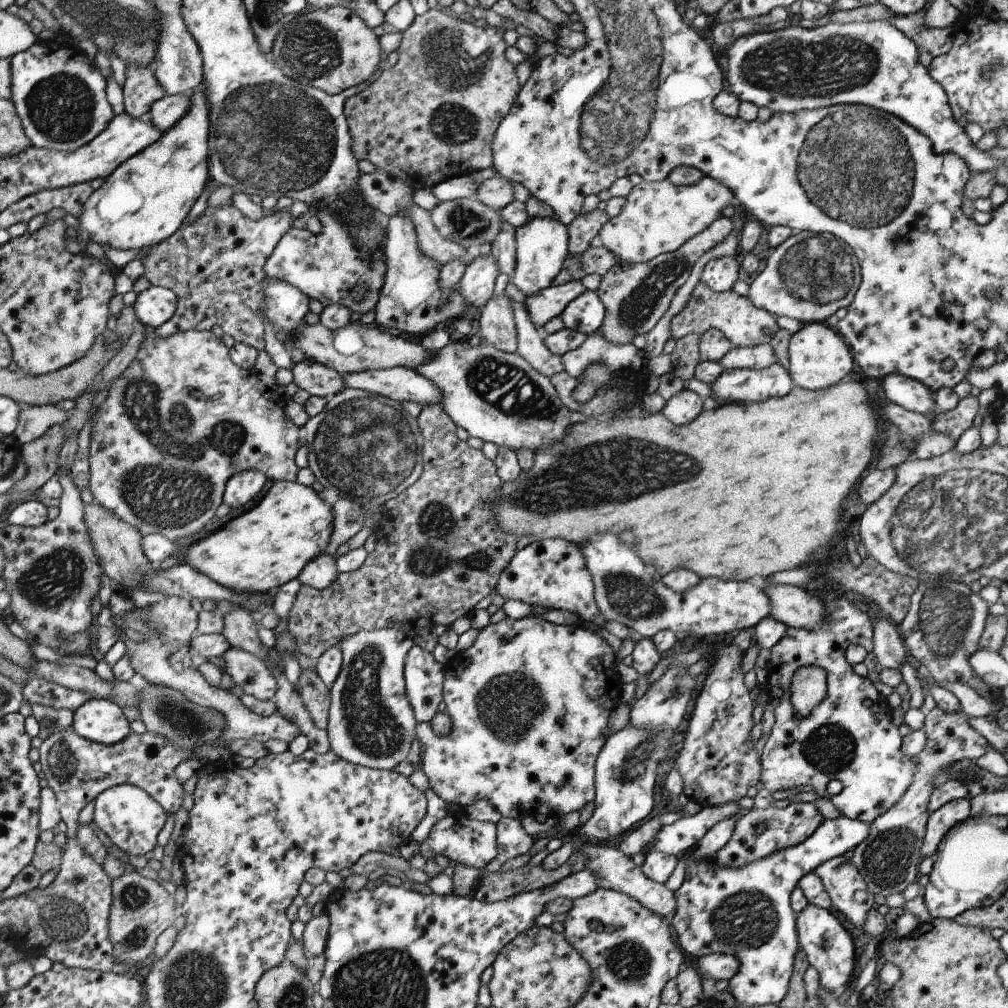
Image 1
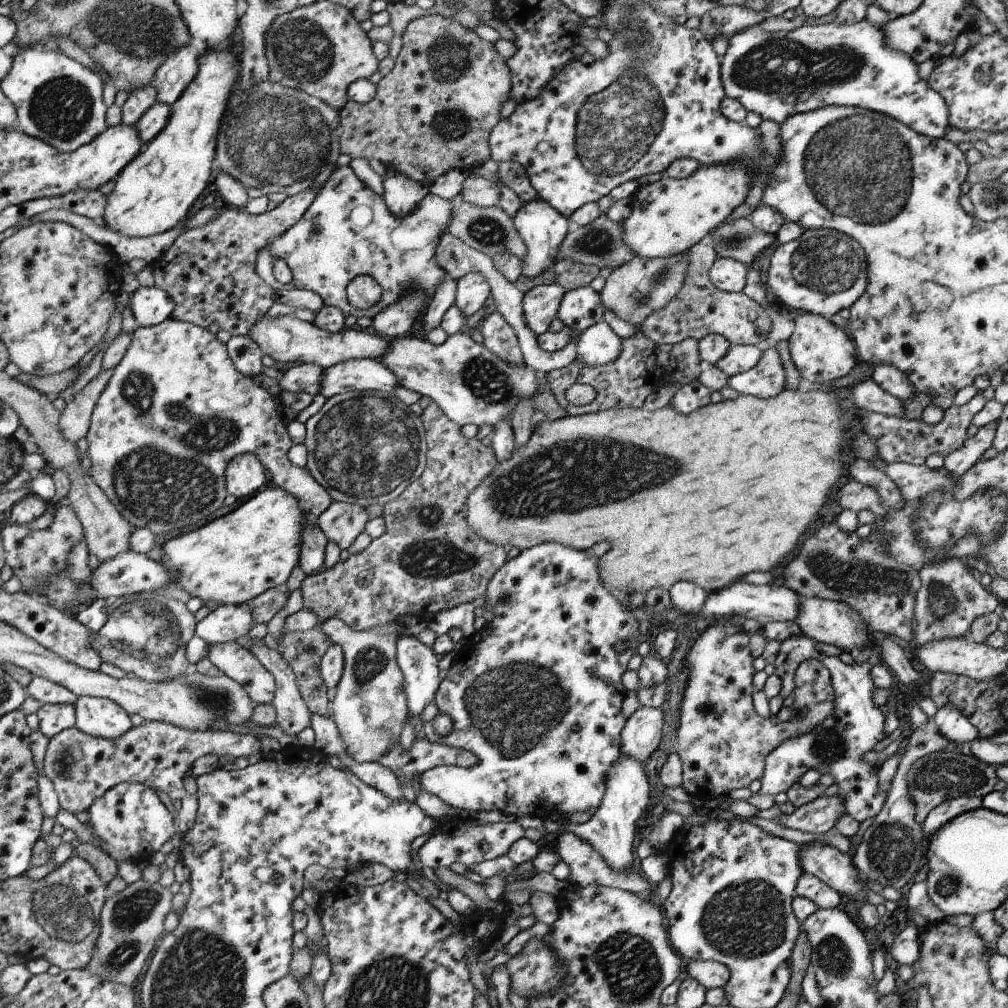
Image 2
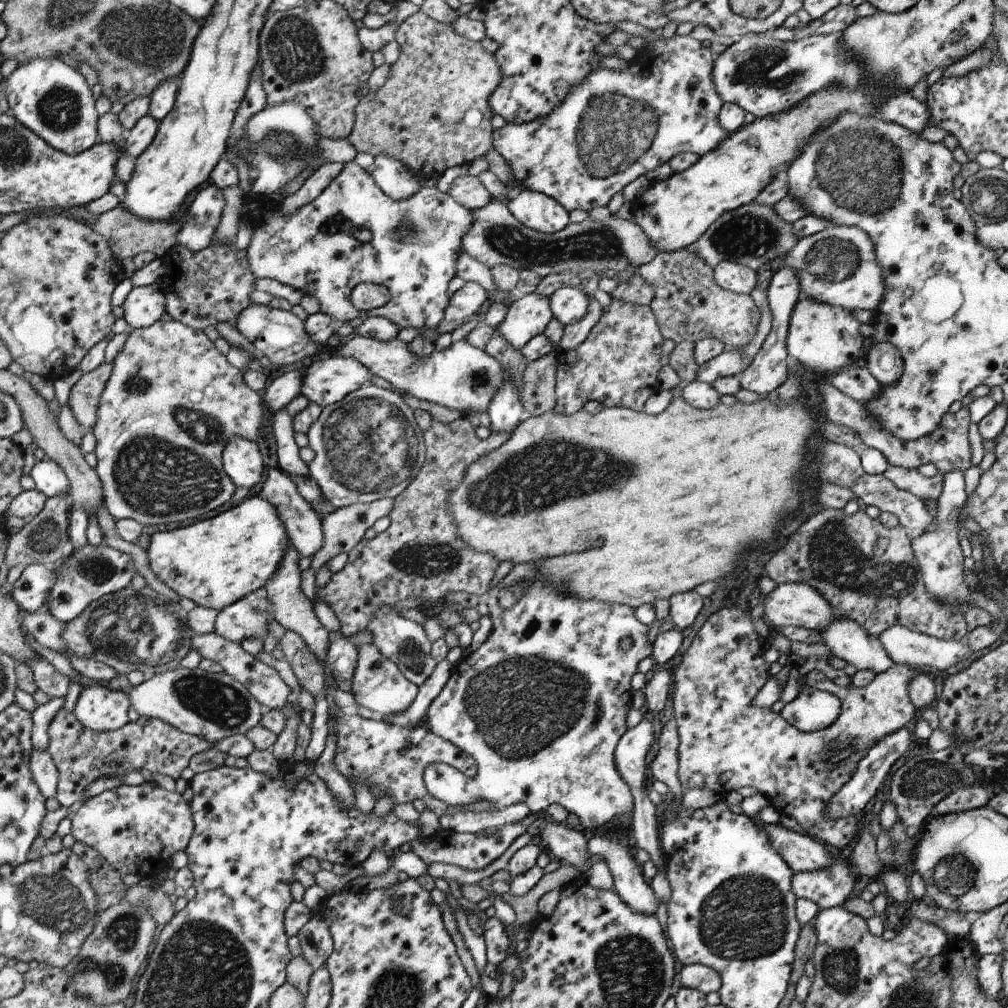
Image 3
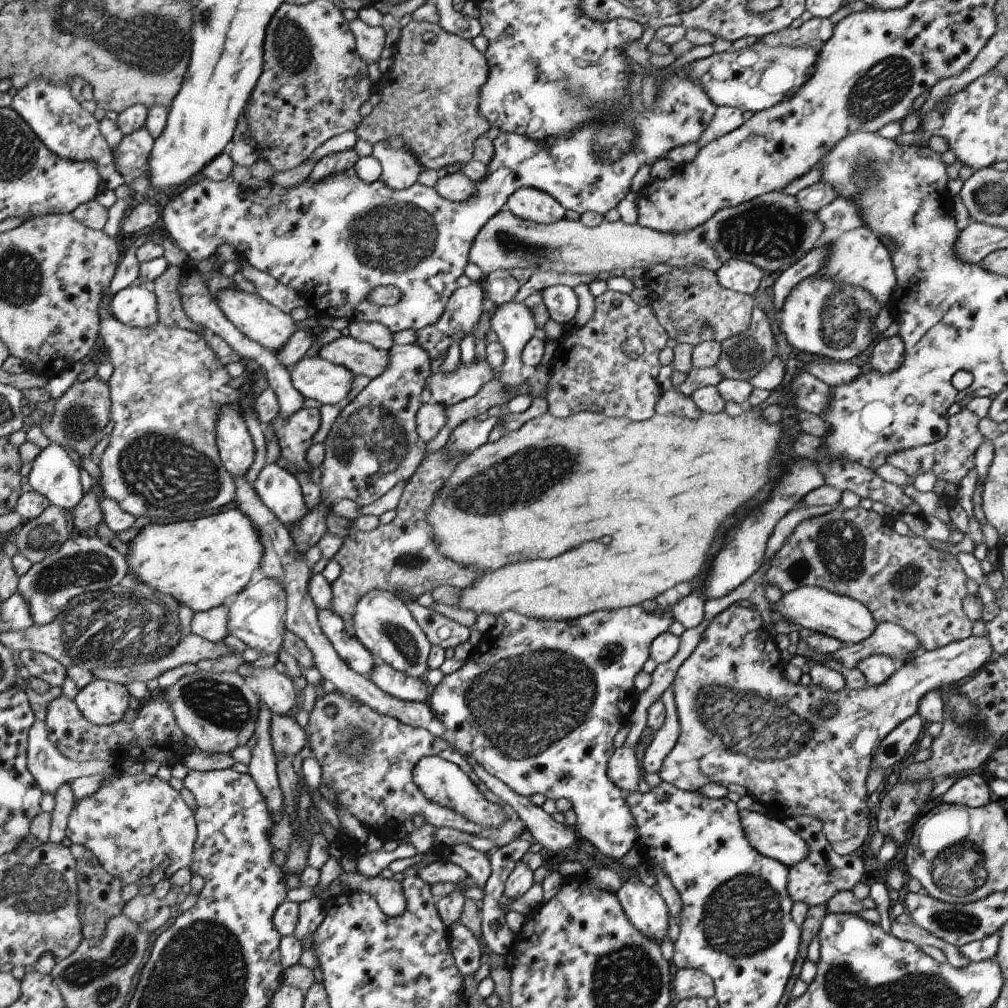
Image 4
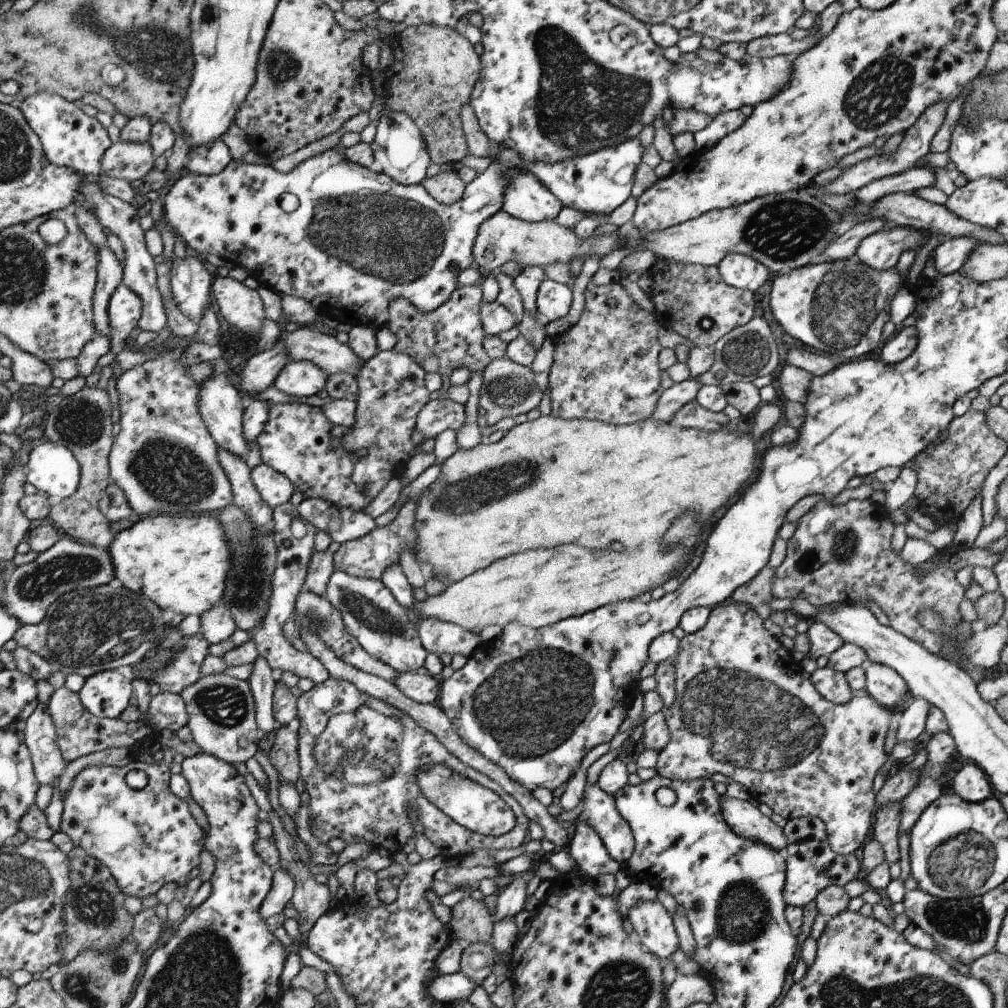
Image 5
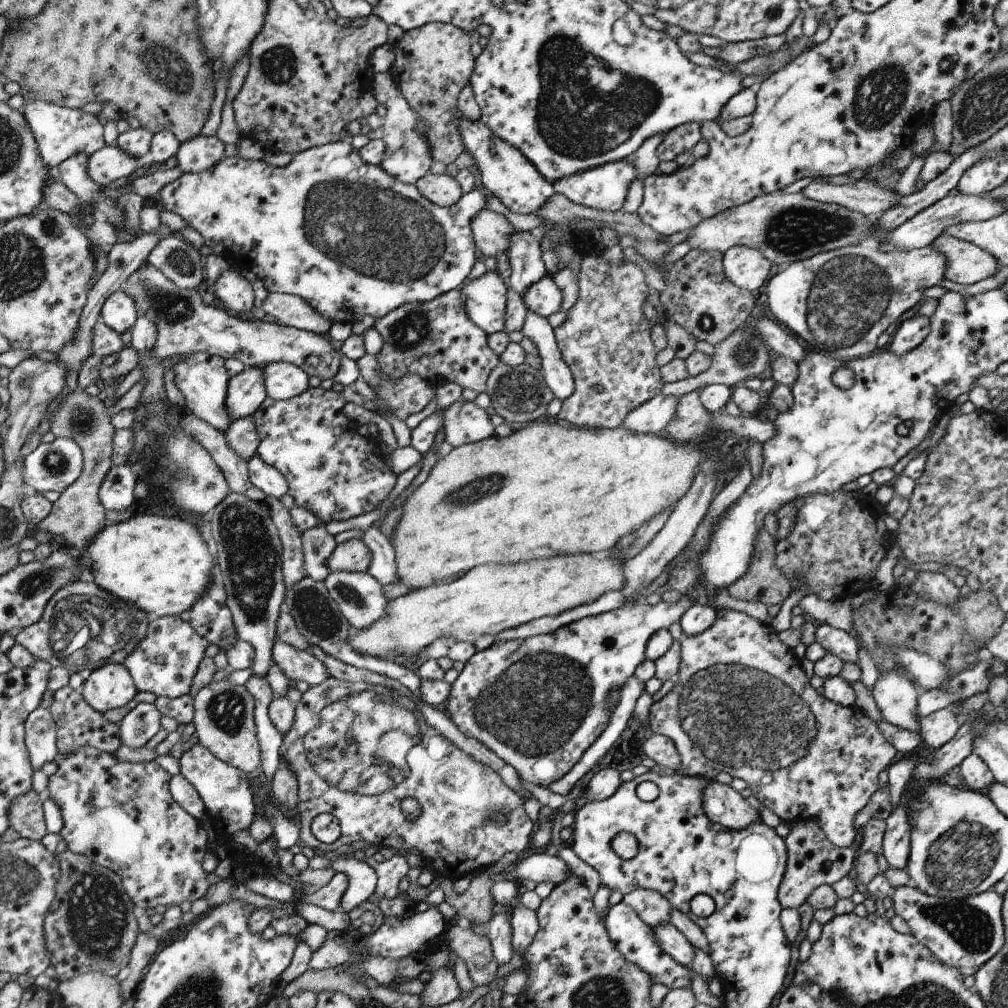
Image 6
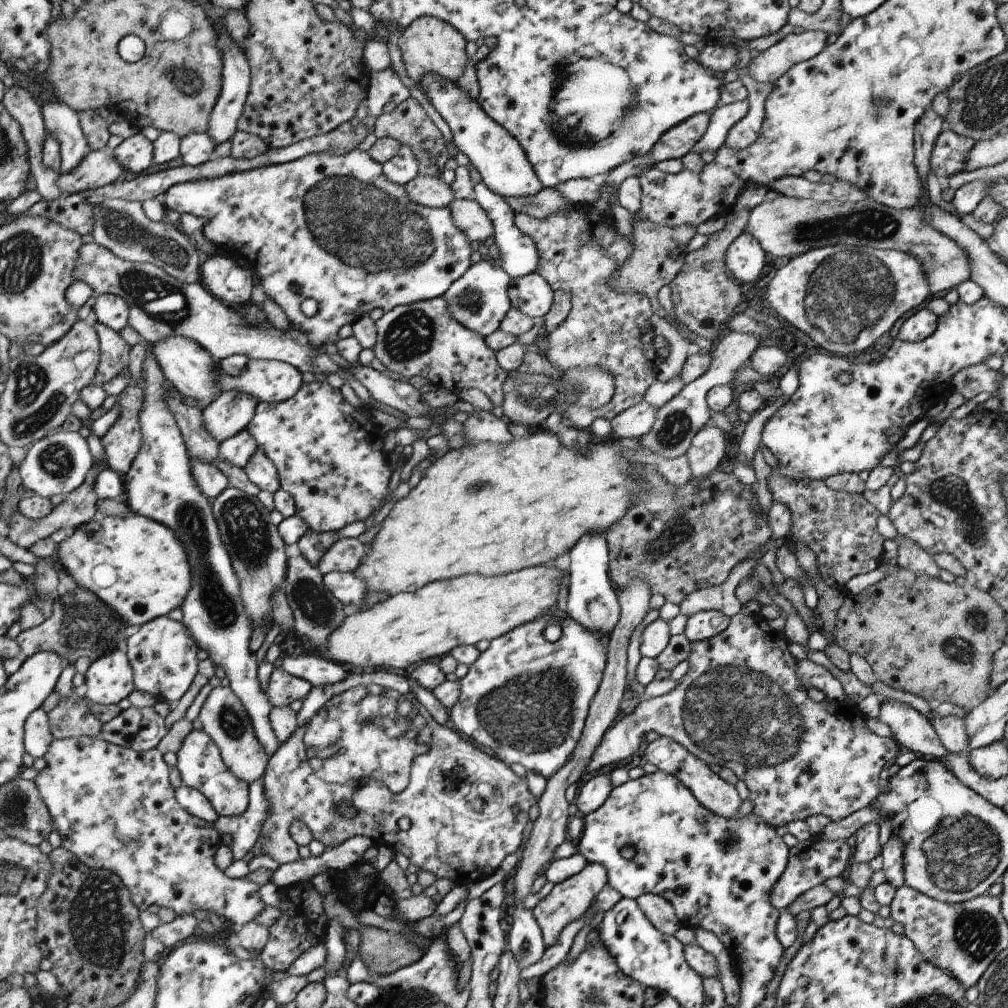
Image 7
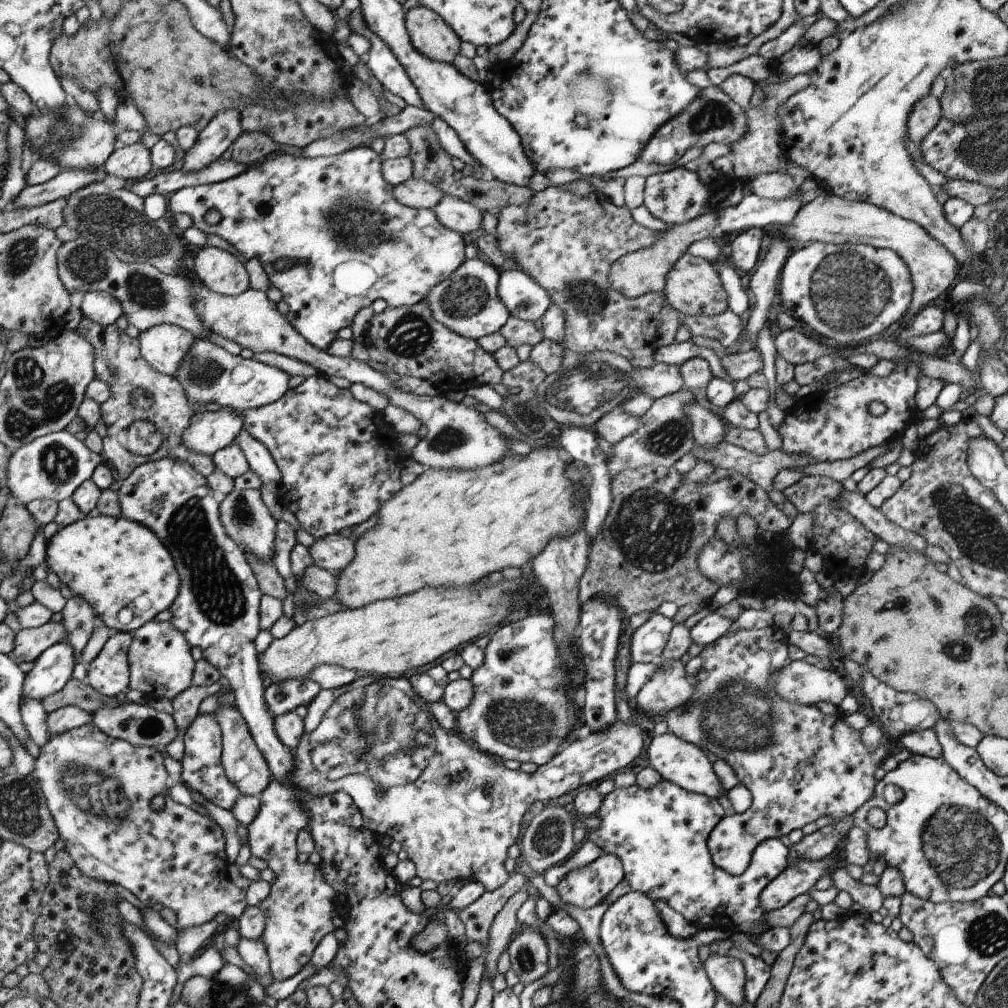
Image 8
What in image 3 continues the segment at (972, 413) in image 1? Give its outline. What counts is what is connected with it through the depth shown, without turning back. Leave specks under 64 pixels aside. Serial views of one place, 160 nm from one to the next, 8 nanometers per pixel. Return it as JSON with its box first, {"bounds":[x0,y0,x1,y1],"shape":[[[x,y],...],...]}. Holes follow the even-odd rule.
{"bounds":[817,382,971,477],"shape":[[[821,382],[817,391],[820,396],[823,396],[820,406],[823,407],[827,420],[858,432],[858,436],[863,440],[863,447],[880,450],[890,465],[905,469],[917,469],[926,463],[932,463],[943,477],[952,471],[964,473],[967,468],[971,468],[970,441],[968,441],[968,425],[971,422],[971,414],[968,406],[961,407],[955,413],[946,413],[932,434],[915,441],[905,441],[884,430],[881,423],[865,409],[864,404],[856,402],[847,394],[840,392],[832,383]]]}

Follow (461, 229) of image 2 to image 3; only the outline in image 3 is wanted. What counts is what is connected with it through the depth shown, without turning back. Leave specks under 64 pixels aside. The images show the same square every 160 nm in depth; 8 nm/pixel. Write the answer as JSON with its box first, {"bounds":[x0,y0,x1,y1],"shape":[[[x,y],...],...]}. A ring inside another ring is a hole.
{"bounds":[462,200,660,279],"shape":[[[491,200],[485,207],[473,212],[473,225],[464,236],[462,249],[490,269],[496,265],[510,265],[517,271],[533,269],[542,279],[568,271],[592,271],[604,275],[606,270],[639,269],[660,253],[650,244],[642,227],[632,220],[611,214],[601,221],[588,218],[581,223],[570,223],[558,232],[543,233],[524,226],[509,207],[498,200]]]}

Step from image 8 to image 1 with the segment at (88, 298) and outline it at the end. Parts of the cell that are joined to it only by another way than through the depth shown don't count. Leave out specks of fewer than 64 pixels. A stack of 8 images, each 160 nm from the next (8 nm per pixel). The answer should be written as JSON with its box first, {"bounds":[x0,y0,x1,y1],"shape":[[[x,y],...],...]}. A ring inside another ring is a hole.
{"bounds":[133,285,180,329],"shape":[[[152,285],[137,296],[133,306],[137,320],[153,329],[169,322],[177,313],[177,306],[180,304],[177,295],[165,287]]]}

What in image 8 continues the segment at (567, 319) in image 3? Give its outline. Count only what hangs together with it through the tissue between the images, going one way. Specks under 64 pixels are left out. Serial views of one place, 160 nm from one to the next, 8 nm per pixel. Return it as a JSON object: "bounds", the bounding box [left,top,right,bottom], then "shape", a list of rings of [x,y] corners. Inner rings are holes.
{"bounds":[498,268,552,321],"shape":[[[520,268],[501,269],[498,294],[509,313],[523,321],[538,321],[552,304],[550,294]]]}

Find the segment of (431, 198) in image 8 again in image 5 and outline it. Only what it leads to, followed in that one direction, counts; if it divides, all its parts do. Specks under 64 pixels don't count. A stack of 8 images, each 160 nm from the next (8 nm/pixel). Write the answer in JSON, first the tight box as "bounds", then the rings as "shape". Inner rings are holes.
{"bounds":[422,171,465,205],"shape":[[[440,171],[433,177],[425,178],[422,182],[425,189],[442,204],[451,205],[462,198],[465,182],[460,180],[457,172]]]}

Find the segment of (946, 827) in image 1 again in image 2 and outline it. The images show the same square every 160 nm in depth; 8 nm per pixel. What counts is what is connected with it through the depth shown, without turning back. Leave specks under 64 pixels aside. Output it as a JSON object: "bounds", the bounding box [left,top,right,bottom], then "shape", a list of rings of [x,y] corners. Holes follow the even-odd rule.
{"bounds":[921,796,983,840],"shape":[[[975,796],[958,797],[942,802],[928,813],[926,820],[921,824],[926,840],[952,819],[982,806],[983,797]]]}

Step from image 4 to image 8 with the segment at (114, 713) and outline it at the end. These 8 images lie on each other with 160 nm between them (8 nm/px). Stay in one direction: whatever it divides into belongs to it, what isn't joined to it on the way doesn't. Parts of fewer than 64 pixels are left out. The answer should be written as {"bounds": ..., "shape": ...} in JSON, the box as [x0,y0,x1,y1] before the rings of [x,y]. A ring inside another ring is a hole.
{"bounds":[86,632,133,697],"shape":[[[114,632],[102,650],[86,665],[86,681],[100,694],[116,697],[129,690],[129,646],[133,633]]]}

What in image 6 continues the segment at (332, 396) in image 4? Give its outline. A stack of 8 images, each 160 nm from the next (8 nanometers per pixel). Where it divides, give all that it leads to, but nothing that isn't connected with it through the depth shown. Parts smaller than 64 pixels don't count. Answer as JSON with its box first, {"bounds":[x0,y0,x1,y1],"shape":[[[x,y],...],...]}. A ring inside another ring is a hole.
{"bounds":[263,361,309,401],"shape":[[[278,361],[263,366],[263,381],[268,396],[278,401],[297,397],[305,392],[309,374],[294,363]]]}

